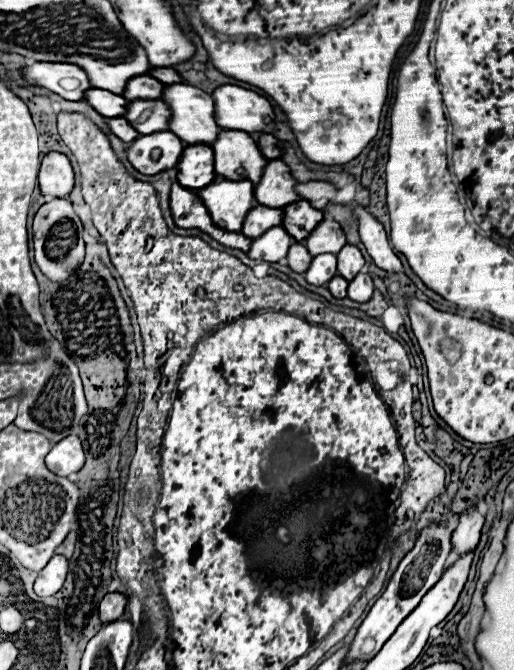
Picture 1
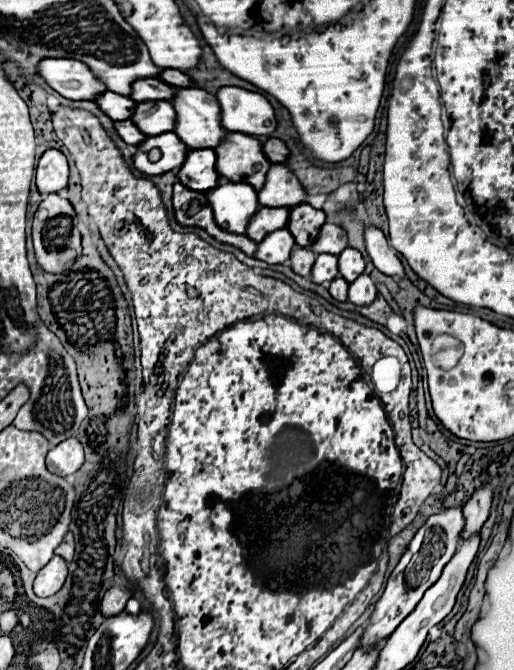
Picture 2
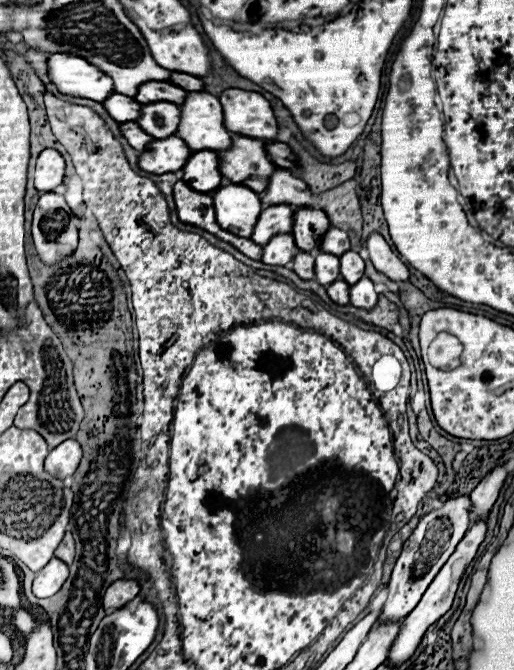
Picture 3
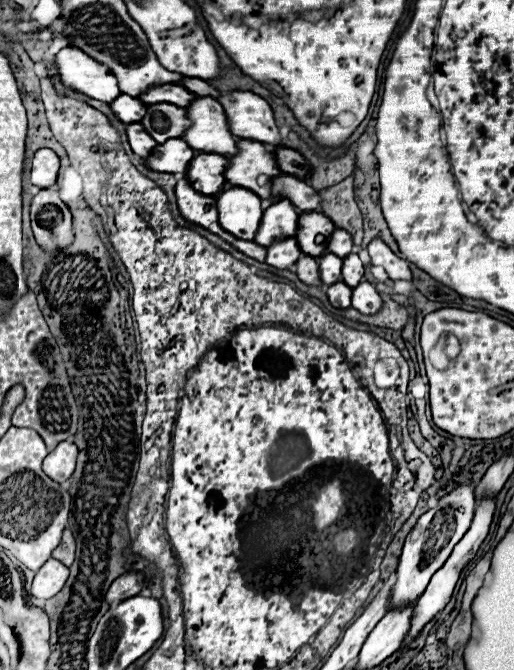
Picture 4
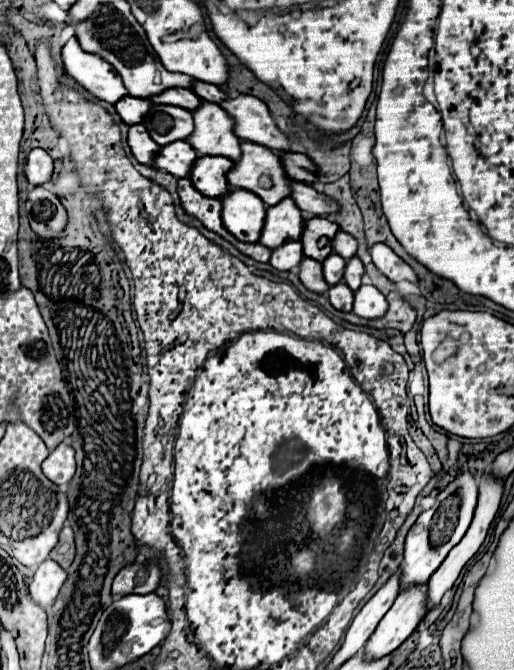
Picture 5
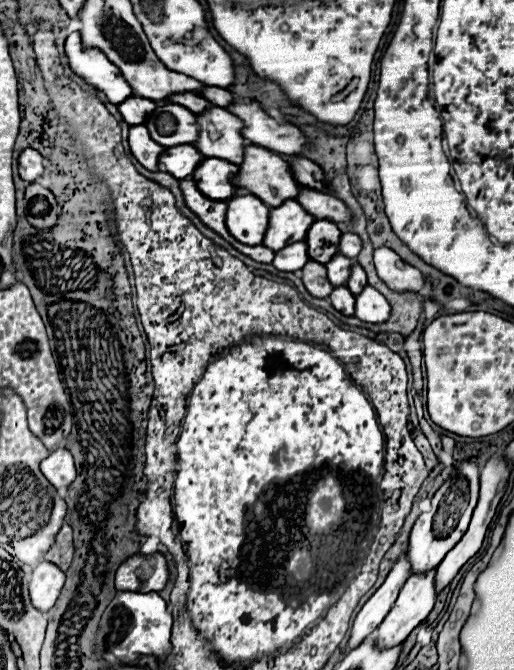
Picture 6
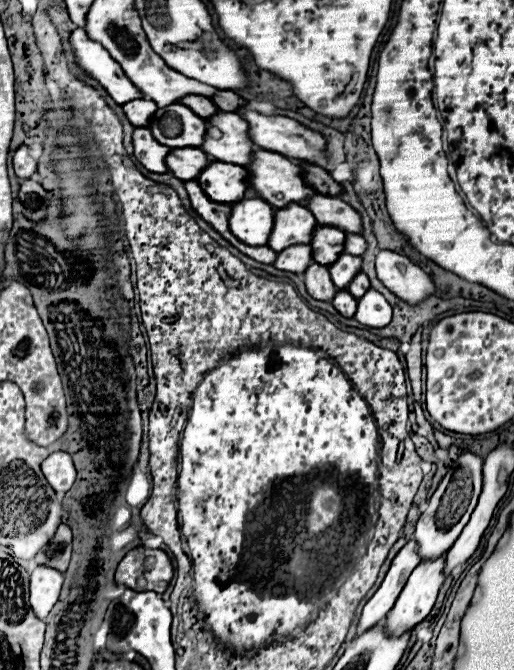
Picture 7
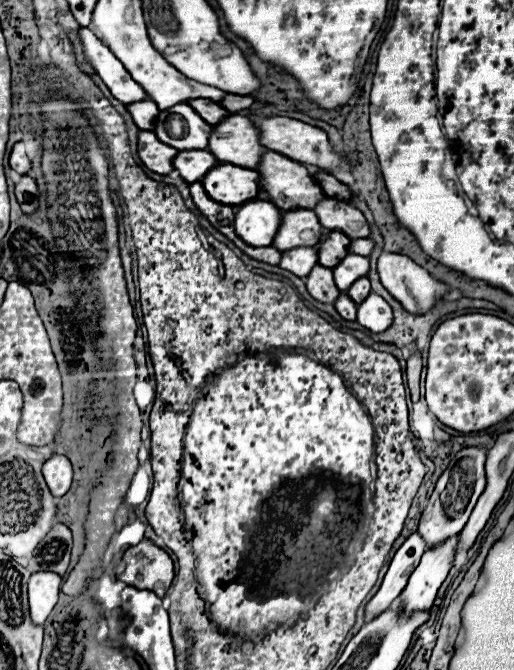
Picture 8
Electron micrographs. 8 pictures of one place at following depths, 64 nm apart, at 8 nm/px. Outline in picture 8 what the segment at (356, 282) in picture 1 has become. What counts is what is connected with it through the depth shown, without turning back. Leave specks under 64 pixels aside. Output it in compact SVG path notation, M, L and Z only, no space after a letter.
M370 292L366 296L366 300L358 304L356 320L370 332L384 332L384 328L388 328L388 324L392 324L392 308L388 306L388 302L382 296Z

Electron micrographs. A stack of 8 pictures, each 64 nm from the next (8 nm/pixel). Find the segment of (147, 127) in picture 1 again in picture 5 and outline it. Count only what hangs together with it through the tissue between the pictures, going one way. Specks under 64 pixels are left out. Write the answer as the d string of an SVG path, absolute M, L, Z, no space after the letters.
M154 104L144 116L142 124L148 128L152 140L156 140L160 146L176 140L186 140L194 128L192 112L170 104Z

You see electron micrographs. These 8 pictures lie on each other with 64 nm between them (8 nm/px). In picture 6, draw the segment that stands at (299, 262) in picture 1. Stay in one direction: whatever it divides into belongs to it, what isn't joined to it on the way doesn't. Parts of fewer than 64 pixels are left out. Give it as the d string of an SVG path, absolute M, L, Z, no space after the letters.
M308 260L308 262L304 264L304 268L302 268L302 282L304 282L306 290L308 290L312 296L316 296L316 298L326 298L326 296L330 296L330 292L332 292L332 288L334 288L334 286L328 282L328 278L326 278L326 268L324 268L324 264L314 262L314 260Z

